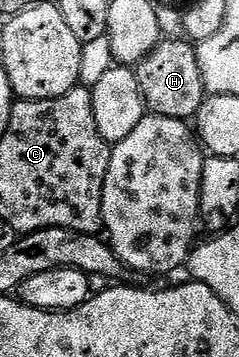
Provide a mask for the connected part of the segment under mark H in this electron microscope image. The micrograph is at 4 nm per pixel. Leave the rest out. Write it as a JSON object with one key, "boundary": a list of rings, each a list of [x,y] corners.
{"boundary":[[[162,39],[151,50],[151,54],[147,54],[136,64],[135,71],[146,109],[152,115],[189,122],[196,117],[199,106],[203,106],[207,93],[203,70],[199,70],[197,49],[188,39],[180,39]]]}

